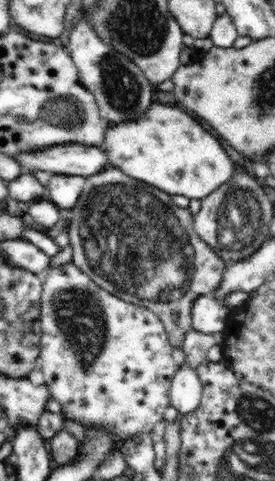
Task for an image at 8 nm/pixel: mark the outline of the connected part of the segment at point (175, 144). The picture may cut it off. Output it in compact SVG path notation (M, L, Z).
M151 102L141 117L131 121L108 124L102 145L109 158L109 165L123 170L127 176L144 181L169 195L184 195L189 199L203 199L219 188L231 176L236 162L231 161L221 143L207 132L200 122L196 122L178 104L169 106Z

